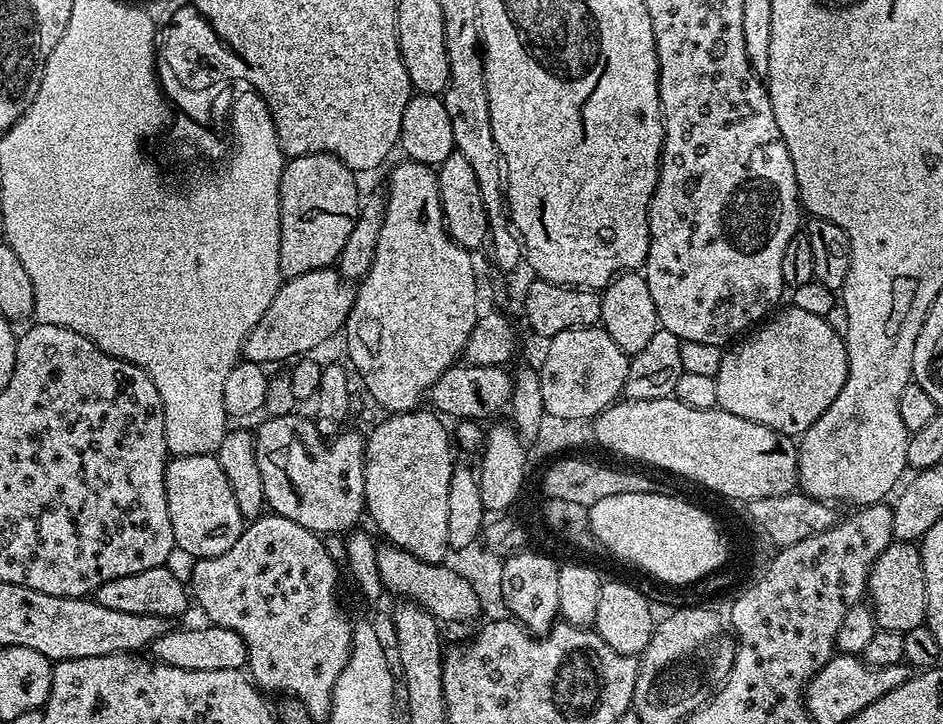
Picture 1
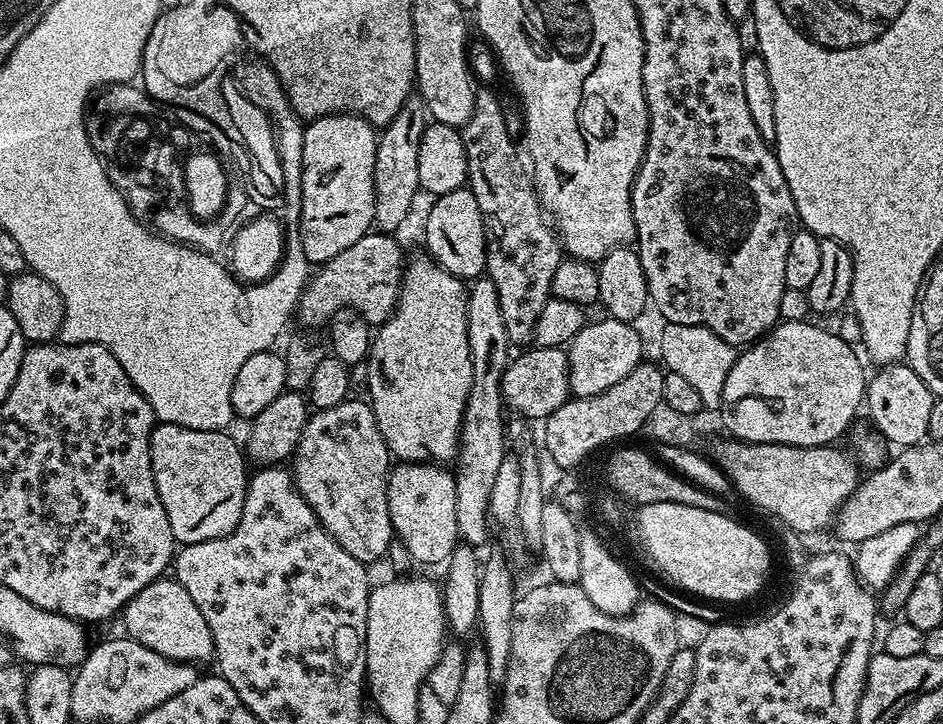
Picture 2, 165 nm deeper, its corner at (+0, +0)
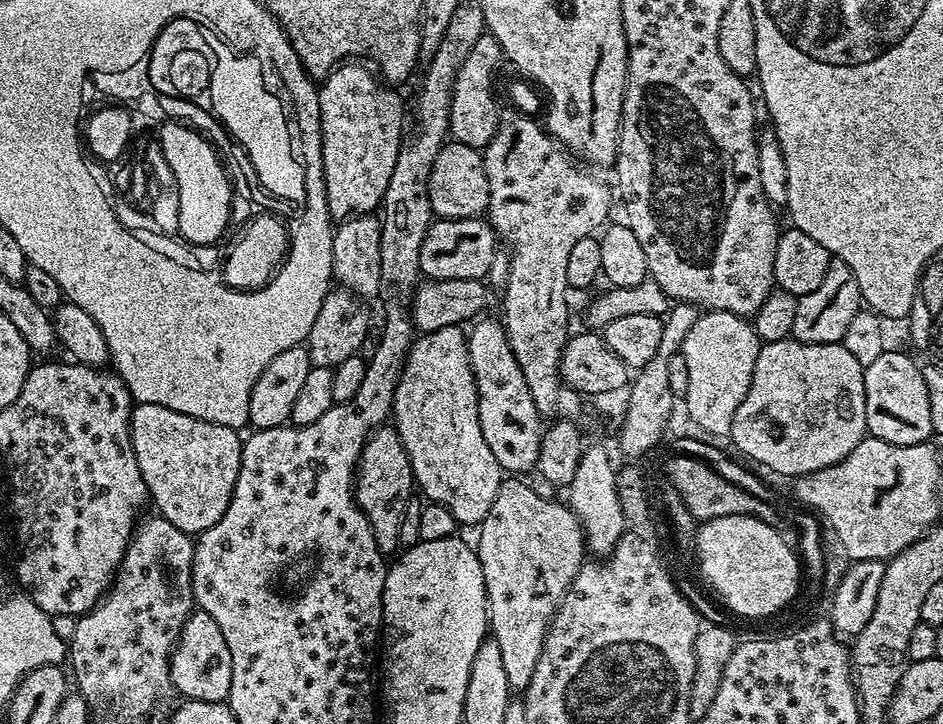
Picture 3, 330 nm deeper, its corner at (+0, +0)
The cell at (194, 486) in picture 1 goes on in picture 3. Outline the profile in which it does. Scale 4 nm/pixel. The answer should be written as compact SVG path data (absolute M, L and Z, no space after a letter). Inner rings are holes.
M136 404L132 410L134 458L138 458L138 470L142 470L151 503L156 503L155 511L174 526L178 526L178 530L189 534L199 534L214 526L218 518L226 514L226 506L230 506L234 482L240 469L240 435L235 428L202 422L198 418L190 418L190 414L166 410L166 406Z

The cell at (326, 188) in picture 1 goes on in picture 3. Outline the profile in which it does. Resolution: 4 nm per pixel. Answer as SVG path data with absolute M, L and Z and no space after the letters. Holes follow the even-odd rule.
M341 62L318 88L326 202L336 222L375 213L383 205L406 136L404 104L396 93L399 91L377 79L374 72L372 77L371 71L364 62Z

